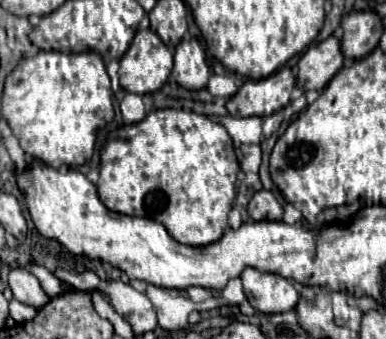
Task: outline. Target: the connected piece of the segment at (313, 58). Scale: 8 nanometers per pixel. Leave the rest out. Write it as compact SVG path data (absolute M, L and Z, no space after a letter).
M335 36L309 46L301 56L297 68L297 88L301 90L321 90L329 84L329 80L341 70L343 56L341 44Z

